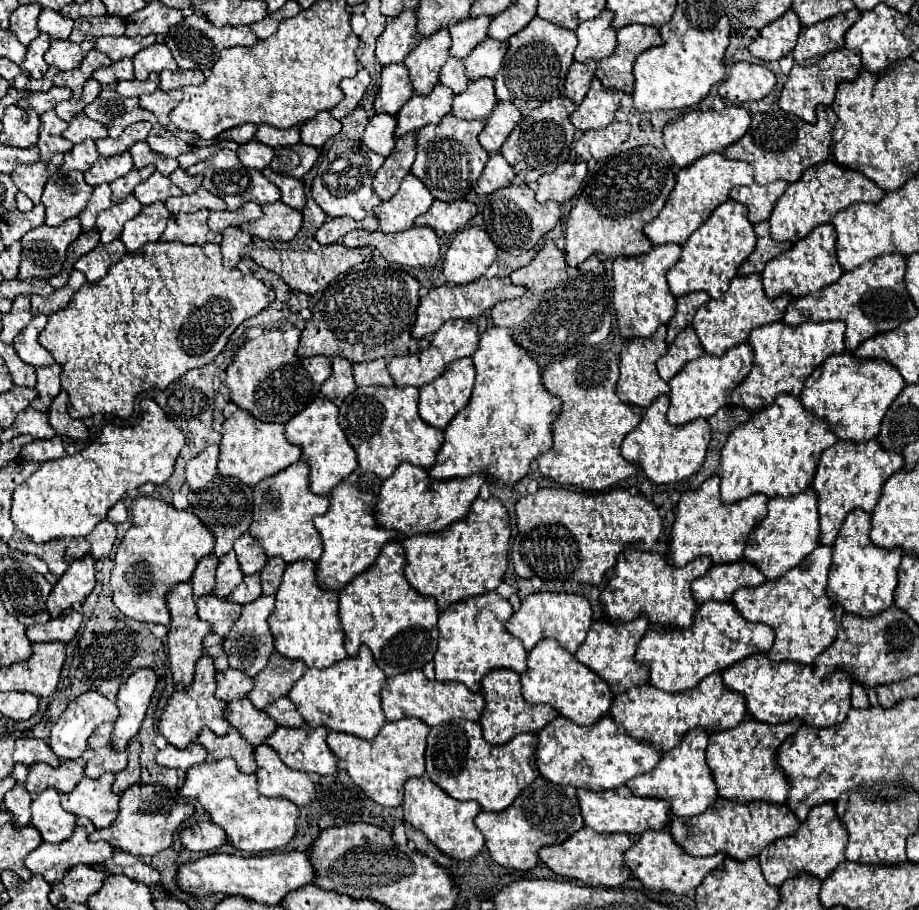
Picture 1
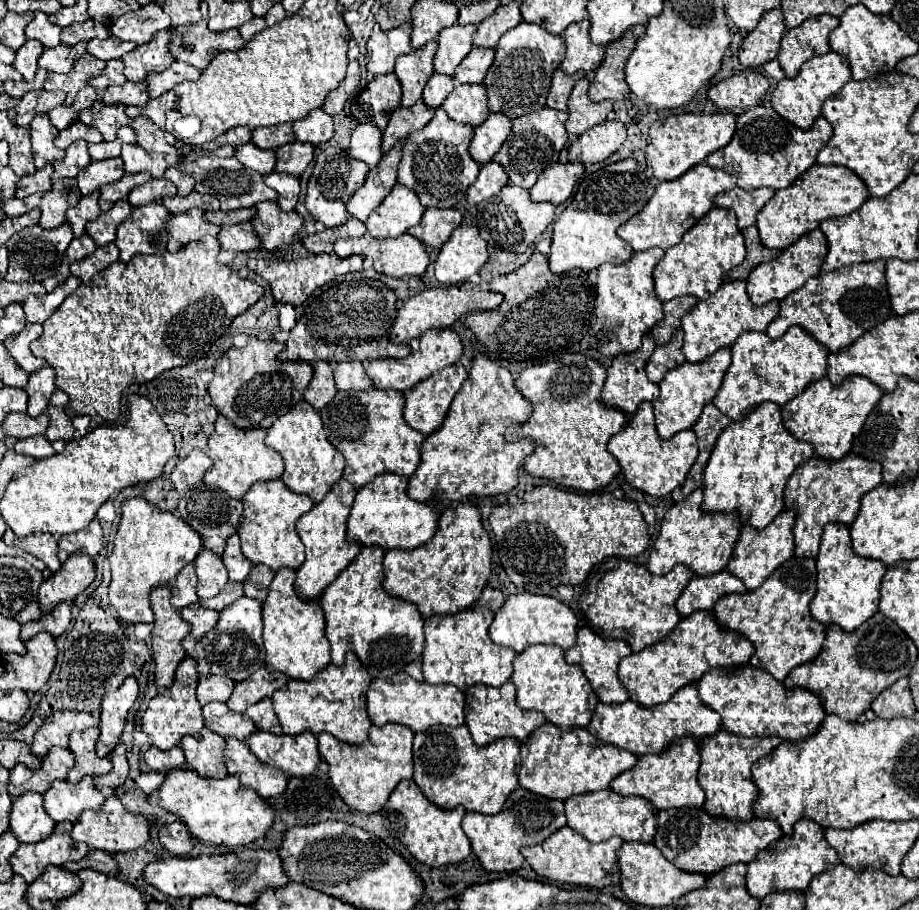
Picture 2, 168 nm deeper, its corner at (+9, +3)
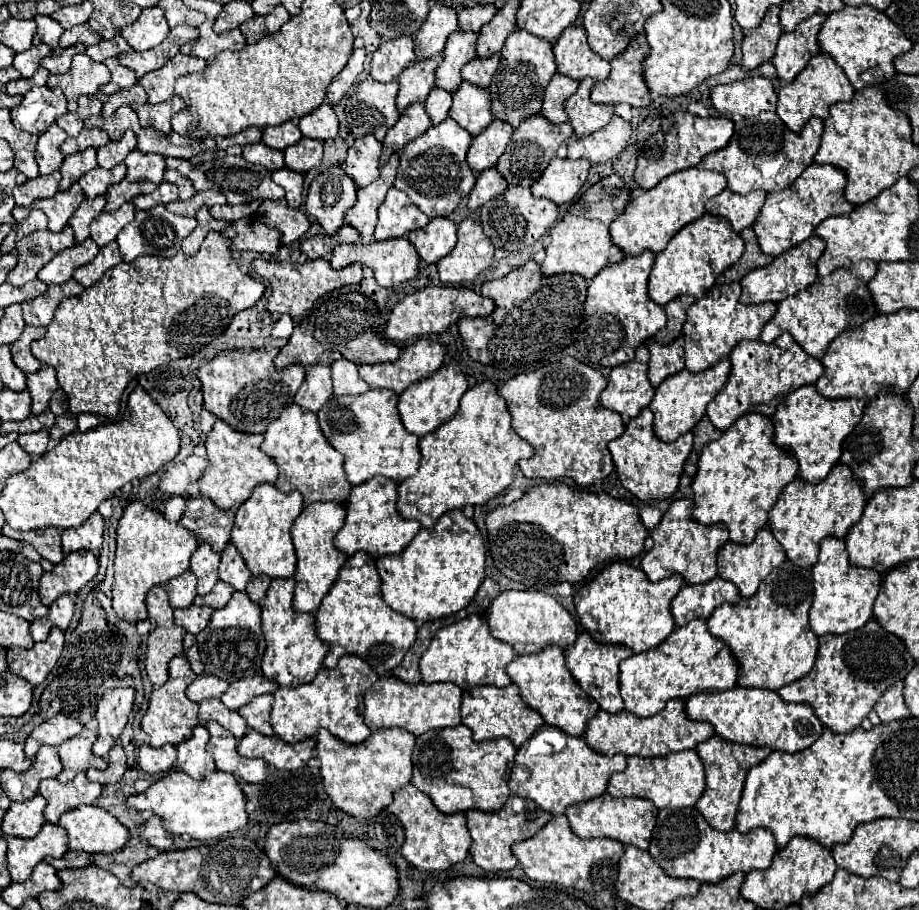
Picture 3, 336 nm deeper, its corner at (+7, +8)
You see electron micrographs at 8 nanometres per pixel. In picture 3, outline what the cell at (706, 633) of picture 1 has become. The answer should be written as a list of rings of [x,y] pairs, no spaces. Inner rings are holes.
[[[703,619],[689,621],[677,627],[659,647],[637,653],[621,663],[619,689],[623,697],[623,709],[637,717],[657,715],[669,699],[687,699],[695,693],[719,693],[735,687],[737,661],[725,643],[707,631]]]

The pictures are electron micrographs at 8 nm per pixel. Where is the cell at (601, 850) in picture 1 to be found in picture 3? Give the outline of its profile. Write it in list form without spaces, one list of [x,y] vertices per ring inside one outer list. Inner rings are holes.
[[[561,815],[549,819],[549,823],[535,837],[515,843],[511,851],[531,881],[573,887],[585,893],[601,893],[603,889],[613,887],[617,881],[617,863],[623,855],[623,845],[613,839],[577,839],[567,817]]]

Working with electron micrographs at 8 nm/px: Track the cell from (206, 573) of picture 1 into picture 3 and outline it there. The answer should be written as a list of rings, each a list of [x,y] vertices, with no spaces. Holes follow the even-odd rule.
[[[185,571],[181,573],[179,577],[171,579],[167,585],[165,585],[165,591],[169,595],[169,605],[173,609],[185,609],[193,603],[193,597],[197,595],[195,593],[195,575],[191,571]]]

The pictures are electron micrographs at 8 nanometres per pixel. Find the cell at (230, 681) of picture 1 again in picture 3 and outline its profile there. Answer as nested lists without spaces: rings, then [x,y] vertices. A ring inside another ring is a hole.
[[[199,675],[187,689],[185,689],[185,695],[199,703],[207,697],[221,697],[225,693],[225,689],[229,687],[229,683],[225,683],[223,679],[217,679],[215,675]]]

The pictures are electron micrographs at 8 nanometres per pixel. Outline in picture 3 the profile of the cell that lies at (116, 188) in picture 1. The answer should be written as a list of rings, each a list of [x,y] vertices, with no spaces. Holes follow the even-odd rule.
[[[123,179],[121,183],[115,183],[113,187],[109,187],[109,191],[105,195],[107,197],[105,211],[115,211],[117,207],[131,201],[133,197],[143,195],[143,193],[153,193],[155,189],[157,189],[157,185],[153,185],[153,183],[129,183],[127,179]]]

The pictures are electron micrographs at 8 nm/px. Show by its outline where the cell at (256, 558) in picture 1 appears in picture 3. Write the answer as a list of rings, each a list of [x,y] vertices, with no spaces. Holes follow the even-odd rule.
[[[231,543],[221,553],[221,565],[217,575],[221,581],[229,583],[235,591],[245,591],[245,585],[251,579],[251,573],[245,567],[245,561],[237,555],[237,549]]]

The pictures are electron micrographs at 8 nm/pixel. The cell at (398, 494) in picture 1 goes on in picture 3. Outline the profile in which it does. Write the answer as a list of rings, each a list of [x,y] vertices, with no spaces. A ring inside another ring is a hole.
[[[373,477],[361,485],[353,487],[347,507],[345,507],[347,509],[345,525],[333,539],[333,545],[339,551],[343,551],[345,555],[365,551],[373,559],[401,553],[411,543],[411,539],[417,535],[421,525],[417,521],[401,519],[395,507],[397,507],[397,483],[393,483],[391,479]]]

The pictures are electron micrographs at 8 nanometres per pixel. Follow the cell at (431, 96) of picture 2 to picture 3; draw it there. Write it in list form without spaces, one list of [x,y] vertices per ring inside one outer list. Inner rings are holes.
[[[435,87],[425,101],[425,111],[431,117],[431,123],[439,125],[441,121],[445,121],[449,117],[449,109],[451,109],[451,95]]]

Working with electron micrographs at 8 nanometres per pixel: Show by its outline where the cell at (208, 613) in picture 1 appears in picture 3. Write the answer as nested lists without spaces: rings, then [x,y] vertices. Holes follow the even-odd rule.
[[[191,605],[187,609],[175,609],[173,611],[173,621],[175,621],[175,625],[183,627],[187,633],[197,635],[201,629],[207,627],[207,623],[211,619],[211,613],[213,613],[213,609],[209,609],[209,607]]]

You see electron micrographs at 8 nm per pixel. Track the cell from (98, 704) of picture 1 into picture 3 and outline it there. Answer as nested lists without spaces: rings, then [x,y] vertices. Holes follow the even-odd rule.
[[[55,715],[49,721],[41,723],[39,727],[35,727],[31,731],[31,735],[25,739],[25,755],[29,759],[33,759],[33,755],[37,753],[39,747],[43,745],[53,745],[59,747],[61,743],[65,743],[67,739],[79,735],[83,729],[83,725],[79,721],[75,721],[73,717],[65,717],[65,715]]]

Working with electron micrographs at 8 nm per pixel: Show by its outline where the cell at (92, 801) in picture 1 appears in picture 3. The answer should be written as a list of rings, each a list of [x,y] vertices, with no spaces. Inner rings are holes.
[[[77,773],[71,783],[59,783],[57,779],[41,781],[39,795],[47,799],[43,817],[55,825],[65,811],[79,805],[91,805],[101,795],[101,785],[91,783],[85,773]]]

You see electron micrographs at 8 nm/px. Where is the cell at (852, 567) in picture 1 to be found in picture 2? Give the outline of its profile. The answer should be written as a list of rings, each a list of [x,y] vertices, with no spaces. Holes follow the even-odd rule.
[[[831,522],[825,526],[817,556],[817,594],[811,602],[811,616],[821,624],[837,624],[851,632],[869,620],[879,608],[879,588],[887,566],[873,558],[861,558],[853,552],[849,526]]]

